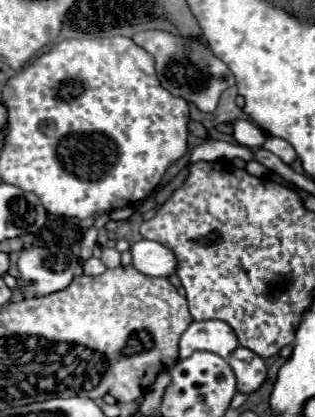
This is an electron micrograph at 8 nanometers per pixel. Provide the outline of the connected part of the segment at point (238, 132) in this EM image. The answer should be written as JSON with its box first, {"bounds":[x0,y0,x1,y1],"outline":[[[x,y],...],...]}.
{"bounds":[231,120,265,150],"outline":[[[231,120],[231,126],[233,126],[233,138],[237,144],[247,146],[251,150],[263,146],[265,132],[257,124],[249,120]]]}

